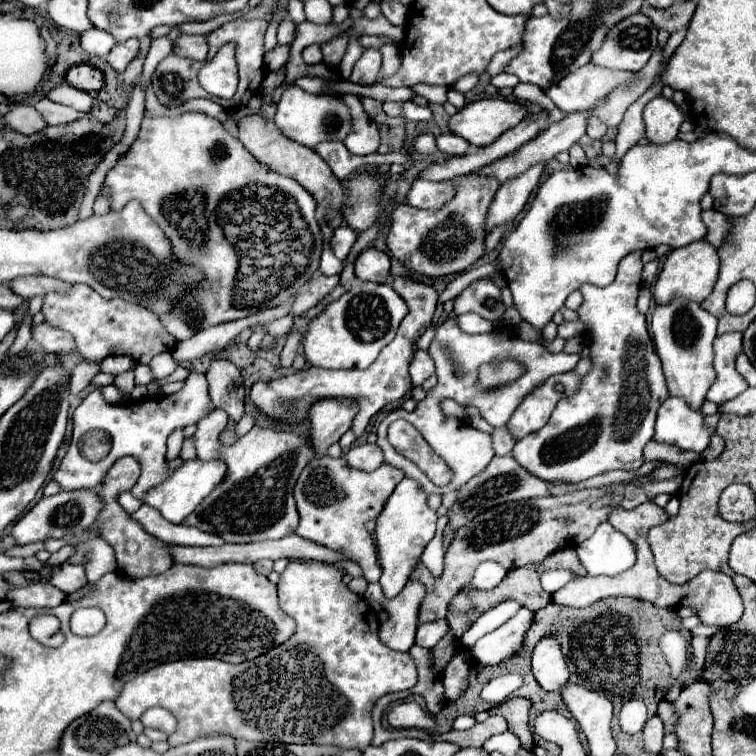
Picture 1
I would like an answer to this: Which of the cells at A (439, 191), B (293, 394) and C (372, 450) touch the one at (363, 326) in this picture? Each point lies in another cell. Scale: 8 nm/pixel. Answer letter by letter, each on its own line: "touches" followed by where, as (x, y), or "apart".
A: apart
B: touches (381, 349)
C: apart

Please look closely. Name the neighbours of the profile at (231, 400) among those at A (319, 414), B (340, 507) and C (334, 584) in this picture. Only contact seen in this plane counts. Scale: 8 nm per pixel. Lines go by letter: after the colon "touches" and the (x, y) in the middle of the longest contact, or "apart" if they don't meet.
A: apart
B: apart
C: apart

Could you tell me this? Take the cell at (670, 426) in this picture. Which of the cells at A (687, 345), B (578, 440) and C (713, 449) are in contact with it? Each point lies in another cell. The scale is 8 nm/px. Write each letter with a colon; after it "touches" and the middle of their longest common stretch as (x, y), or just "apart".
A: touches (685, 402)
B: touches (656, 416)
C: touches (708, 444)

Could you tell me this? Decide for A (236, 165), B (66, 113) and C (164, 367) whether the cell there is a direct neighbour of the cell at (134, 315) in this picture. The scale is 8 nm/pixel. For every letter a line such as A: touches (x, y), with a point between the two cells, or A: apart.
A: touches (167, 330)
B: apart
C: touches (158, 354)

